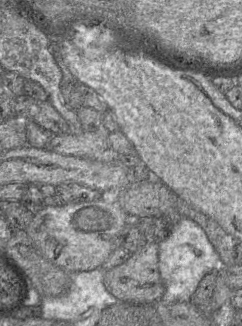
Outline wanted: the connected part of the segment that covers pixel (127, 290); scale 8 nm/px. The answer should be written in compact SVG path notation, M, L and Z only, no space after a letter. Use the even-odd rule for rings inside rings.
M149 241L124 263L104 270L104 285L120 302L156 304L165 292L158 261L159 244Z

